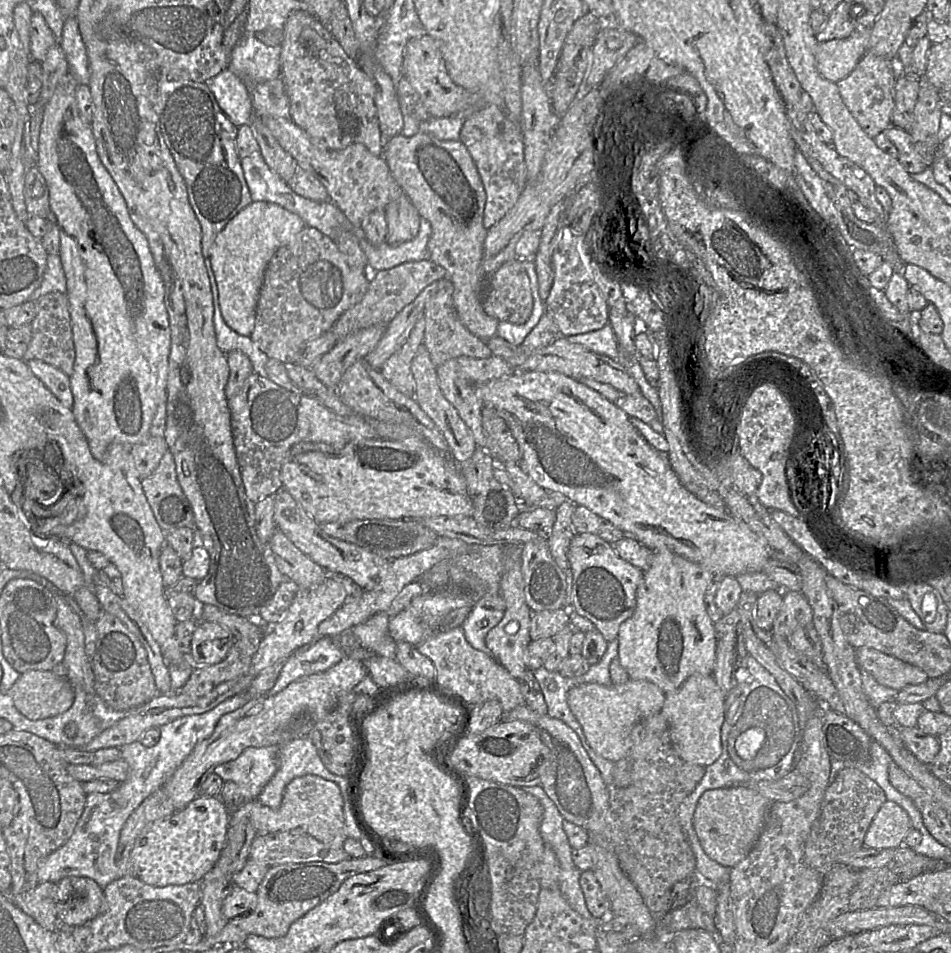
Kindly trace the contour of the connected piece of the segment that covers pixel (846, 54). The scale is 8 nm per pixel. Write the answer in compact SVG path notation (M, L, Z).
M857 27L847 38L819 43L815 54L819 73L835 83L847 77L868 52L870 31Z

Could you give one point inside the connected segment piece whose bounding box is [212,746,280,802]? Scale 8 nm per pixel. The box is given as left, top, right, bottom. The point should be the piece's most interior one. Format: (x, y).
(254, 767)

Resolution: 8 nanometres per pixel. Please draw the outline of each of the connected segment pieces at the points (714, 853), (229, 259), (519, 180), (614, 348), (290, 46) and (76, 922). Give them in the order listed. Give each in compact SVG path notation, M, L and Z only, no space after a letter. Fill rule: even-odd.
M749 785L705 791L697 803L693 827L706 855L722 866L736 866L759 839L772 803Z
M256 201L237 213L219 232L207 260L217 284L222 318L233 331L246 336L252 333L267 264L275 251L305 226L295 213L275 203Z
M496 106L471 112L463 120L459 141L471 155L485 189L484 227L488 229L516 204L527 184L521 127L519 122L508 120Z
M609 323L599 330L565 337L569 342L580 344L599 355L605 355L612 359L620 358L619 342Z
M293 12L285 22L281 50L281 77L290 100L290 119L306 132L315 145L328 150L342 150L353 143L359 143L372 155L381 157L384 139L377 118L374 81L360 69L357 61L344 51L327 23L310 12Z
M65 877L55 884L57 918L62 926L82 926L106 910L103 889L94 880Z

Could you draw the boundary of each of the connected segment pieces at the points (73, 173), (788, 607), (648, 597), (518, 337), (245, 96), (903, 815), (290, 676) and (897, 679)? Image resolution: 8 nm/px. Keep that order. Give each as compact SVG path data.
M70 72L70 81L59 85L44 106L39 132L36 168L46 181L49 191L50 212L53 214L55 222L60 228L59 256L66 278L65 294L68 299L68 309L75 349L75 361L73 364L73 371L70 375L70 386L74 400L71 409L77 424L88 440L91 453L98 461L103 461L105 460L108 447L112 443L121 443L131 446L145 441L150 436L150 429L155 413L161 402L165 401L169 353L171 348L171 330L165 305L165 286L163 280L154 263L146 236L132 221L122 193L98 156L90 124L80 117L75 99L75 90L78 85L79 83L76 82Z
M786 591L771 627L774 636L789 637L796 629L812 623L813 612L802 592Z
M669 550L651 554L649 567L636 591L636 607L617 634L617 658L631 680L656 684L666 694L694 675L711 674L716 656L714 622L708 615L704 595L715 575L699 564Z
M533 259L519 260L530 279L530 287L533 295L533 310L528 320L524 323L513 323L510 321L499 322L496 336L512 345L521 345L545 313L545 304L540 297L538 277L534 261Z
M226 68L204 83L235 126L250 124L253 111L250 94L246 85L237 76Z
M887 800L872 820L863 845L872 849L896 849L903 845L911 829L907 813L898 804Z
M322 637L286 660L269 694L275 695L301 678L325 672L343 658L344 652L336 637Z
M868 647L856 649L861 670L866 670L881 685L900 691L929 678L920 668Z

